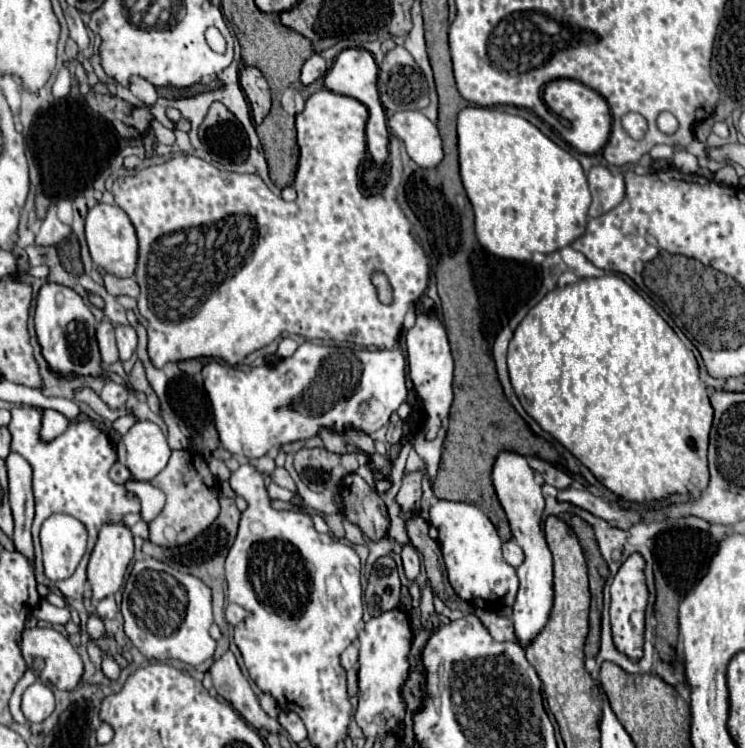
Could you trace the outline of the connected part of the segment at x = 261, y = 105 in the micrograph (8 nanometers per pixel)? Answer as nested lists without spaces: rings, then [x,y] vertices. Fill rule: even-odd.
[[[243,67],[239,71],[239,83],[243,93],[247,95],[249,103],[251,103],[251,113],[255,123],[263,123],[265,115],[271,109],[271,91],[269,85],[265,81],[265,77],[261,75],[261,71],[257,67]]]

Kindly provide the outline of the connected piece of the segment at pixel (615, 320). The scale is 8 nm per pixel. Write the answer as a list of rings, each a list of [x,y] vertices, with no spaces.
[[[603,275],[597,279],[583,279],[579,285],[569,285],[565,289],[555,289],[547,293],[519,323],[515,335],[509,343],[507,355],[511,385],[523,409],[541,425],[543,431],[553,435],[561,445],[565,445],[593,475],[603,487],[631,503],[653,503],[667,499],[675,493],[703,493],[709,485],[709,467],[707,467],[707,445],[709,431],[713,423],[713,407],[709,403],[707,385],[699,379],[699,367],[695,355],[683,345],[677,333],[663,321],[663,317],[619,275]]]

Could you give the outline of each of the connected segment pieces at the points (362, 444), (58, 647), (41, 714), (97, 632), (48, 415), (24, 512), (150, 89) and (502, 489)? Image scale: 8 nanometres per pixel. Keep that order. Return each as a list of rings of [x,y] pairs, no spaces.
[[[357,429],[345,431],[345,439],[347,439],[347,443],[351,443],[353,447],[357,447],[357,449],[361,449],[361,451],[369,453],[369,455],[373,455],[373,453],[375,453],[373,439],[371,439],[367,433],[363,433],[363,431],[357,431]]]
[[[53,627],[23,629],[19,647],[21,647],[21,653],[23,653],[23,659],[25,659],[27,667],[35,673],[35,677],[53,683],[57,689],[67,689],[69,691],[69,689],[77,687],[77,683],[83,675],[83,661],[81,661],[79,653],[75,651],[75,647],[59,631],[55,631]]]
[[[35,681],[33,685],[29,685],[23,691],[21,711],[25,713],[27,721],[31,721],[31,723],[45,721],[53,713],[53,707],[55,707],[55,697],[47,685]]]
[[[91,615],[89,617],[89,621],[87,621],[87,633],[93,639],[99,639],[99,637],[105,635],[105,625],[103,625],[101,617],[97,617],[97,615]]]
[[[43,409],[43,413],[41,413],[41,429],[39,429],[41,441],[45,441],[45,443],[53,441],[67,427],[69,427],[69,419],[63,413],[59,413],[55,409]]]
[[[9,453],[7,471],[9,471],[9,501],[15,519],[15,547],[21,555],[33,565],[35,553],[31,543],[31,523],[33,523],[33,489],[31,489],[31,469],[19,453]]]
[[[131,77],[129,79],[129,89],[145,105],[151,105],[151,101],[155,101],[155,97],[157,97],[157,95],[149,95],[149,93],[155,93],[155,87],[147,79],[143,79],[143,77]]]
[[[515,451],[499,453],[493,465],[493,485],[507,513],[513,539],[517,541],[517,545],[521,545],[525,553],[525,561],[517,567],[519,590],[513,605],[515,634],[520,642],[525,644],[545,627],[549,609],[553,605],[553,559],[541,531],[545,495],[541,491],[541,485],[535,481],[535,471],[529,467],[527,459]]]

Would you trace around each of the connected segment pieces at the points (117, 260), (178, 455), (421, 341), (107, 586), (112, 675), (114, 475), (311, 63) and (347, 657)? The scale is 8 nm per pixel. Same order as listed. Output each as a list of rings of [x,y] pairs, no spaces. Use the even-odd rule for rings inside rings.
[[[97,203],[87,213],[87,219],[85,219],[85,235],[87,235],[89,253],[91,253],[95,265],[103,267],[107,273],[111,273],[115,277],[121,277],[121,279],[133,277],[135,267],[137,267],[139,243],[137,243],[135,227],[133,227],[131,219],[127,217],[127,213],[121,207]]]
[[[173,451],[169,465],[153,479],[153,485],[165,491],[167,505],[161,515],[157,515],[149,523],[149,541],[155,545],[183,545],[185,541],[193,541],[203,529],[207,529],[219,515],[219,487],[215,477],[207,471],[207,463],[197,451]],[[197,469],[205,469],[203,475]]]
[[[419,313],[417,323],[407,331],[407,363],[409,377],[427,413],[427,439],[433,439],[437,435],[441,419],[449,415],[449,407],[453,402],[453,357],[450,344],[447,343],[447,332],[435,315]]]
[[[123,521],[105,523],[87,567],[87,583],[91,585],[91,597],[95,601],[119,591],[133,553],[135,543],[131,529]]]
[[[103,657],[103,673],[105,673],[105,677],[109,681],[117,681],[121,669],[119,669],[119,665],[111,657]]]
[[[115,463],[113,465],[113,469],[111,469],[111,479],[115,481],[115,483],[125,483],[127,479],[131,479],[133,475],[129,473],[129,469],[125,467],[125,465],[121,465],[121,463]]]
[[[313,53],[305,65],[303,65],[303,71],[301,71],[301,83],[303,85],[311,85],[313,81],[317,81],[319,77],[323,77],[327,71],[327,63],[325,59],[319,55],[319,53]]]
[[[349,645],[343,655],[341,655],[341,665],[343,669],[351,669],[357,665],[357,647],[356,645]]]

